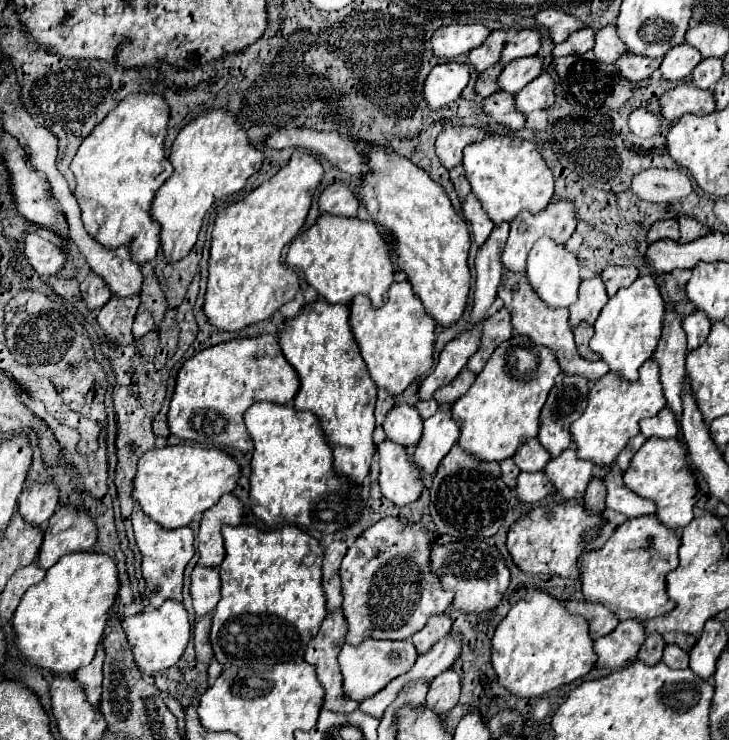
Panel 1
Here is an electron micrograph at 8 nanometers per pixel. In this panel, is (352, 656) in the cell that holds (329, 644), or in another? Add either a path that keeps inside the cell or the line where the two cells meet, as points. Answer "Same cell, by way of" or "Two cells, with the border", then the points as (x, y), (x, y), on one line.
Two cells, with the border (345, 643), (338, 656), (343, 678), (342, 688), (346, 698), (358, 701), (360, 704)

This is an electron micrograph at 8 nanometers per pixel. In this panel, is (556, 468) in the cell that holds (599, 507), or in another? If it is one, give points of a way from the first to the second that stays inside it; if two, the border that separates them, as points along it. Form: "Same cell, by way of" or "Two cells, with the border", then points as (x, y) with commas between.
Two cells, with the border (565, 502), (582, 499), (584, 497), (587, 485), (591, 482), (593, 471), (596, 466)

